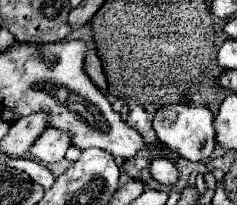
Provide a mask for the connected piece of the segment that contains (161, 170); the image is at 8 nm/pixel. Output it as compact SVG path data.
M159 158L159 160L153 160L151 162L151 176L163 184L163 186L175 186L179 176L181 176L181 170L175 162L167 160L167 158Z

